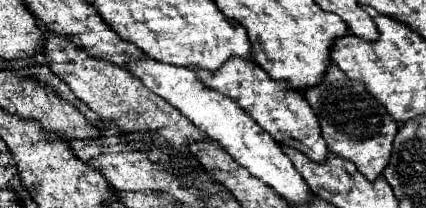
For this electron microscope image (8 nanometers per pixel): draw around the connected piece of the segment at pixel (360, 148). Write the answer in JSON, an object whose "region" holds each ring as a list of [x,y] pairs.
{"region":[[[336,63],[328,65],[324,79],[316,87],[308,87],[304,97],[318,117],[328,149],[348,161],[354,161],[358,171],[366,175],[366,179],[374,181],[388,165],[392,141],[398,131],[398,123],[388,115],[388,111],[366,91],[364,83],[348,79]]]}

